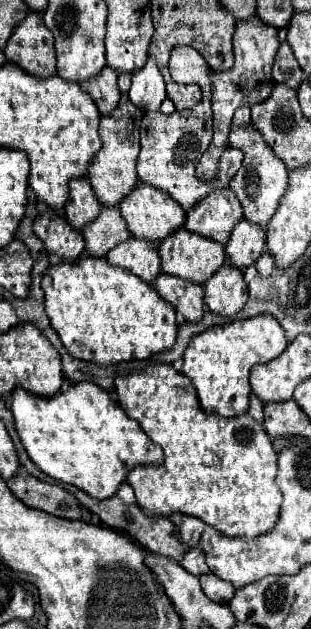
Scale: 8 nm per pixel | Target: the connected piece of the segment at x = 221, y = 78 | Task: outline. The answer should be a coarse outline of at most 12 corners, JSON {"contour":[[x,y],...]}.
{"contour":[[258,16],[238,20],[234,66],[212,70],[214,140],[198,164],[214,178],[232,114],[268,98],[280,46]]}

